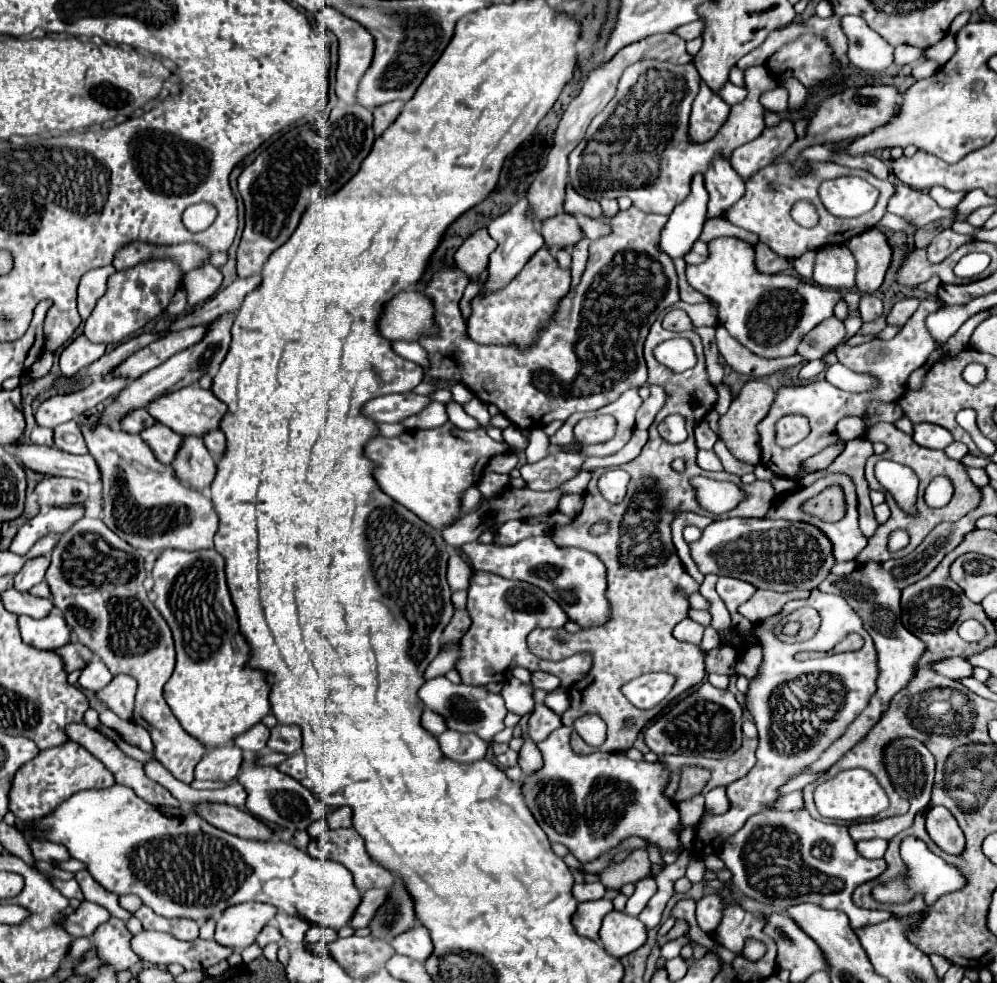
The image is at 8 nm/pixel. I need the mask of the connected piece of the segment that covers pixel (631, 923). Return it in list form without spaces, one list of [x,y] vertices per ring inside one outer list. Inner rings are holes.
[[[610,911],[602,921],[600,941],[610,955],[620,959],[620,955],[628,955],[644,945],[646,931],[648,929],[640,919],[622,911]]]

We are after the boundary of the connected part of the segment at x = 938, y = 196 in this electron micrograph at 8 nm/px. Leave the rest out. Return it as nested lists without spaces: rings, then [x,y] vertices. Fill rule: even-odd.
[[[940,185],[932,187],[932,189],[928,191],[928,195],[930,195],[940,207],[944,207],[944,209],[956,207],[956,205],[962,201],[962,197],[964,197],[962,191],[960,191],[960,193],[954,193],[954,191],[948,191],[946,187],[940,187]]]

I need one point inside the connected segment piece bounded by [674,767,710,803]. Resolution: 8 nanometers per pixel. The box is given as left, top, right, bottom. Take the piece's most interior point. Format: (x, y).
(691, 783)

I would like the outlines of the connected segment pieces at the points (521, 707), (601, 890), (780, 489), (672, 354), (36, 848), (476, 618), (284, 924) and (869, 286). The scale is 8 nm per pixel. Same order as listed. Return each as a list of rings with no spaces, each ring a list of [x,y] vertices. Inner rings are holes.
[[[510,679],[504,689],[502,697],[506,701],[506,709],[516,715],[528,715],[534,709],[534,699],[532,699],[532,687],[524,685],[518,679]]]
[[[578,883],[572,887],[572,895],[576,901],[594,901],[602,899],[606,893],[606,887],[602,883]]]
[[[774,477],[774,479],[770,479],[770,483],[772,483],[772,487],[774,487],[776,495],[790,493],[790,491],[794,491],[794,489],[798,487],[798,483],[796,483],[796,481],[792,481],[792,479],[784,479],[784,477]]]
[[[670,339],[660,343],[654,351],[656,359],[672,373],[682,373],[694,365],[694,347],[688,339]]]
[[[36,841],[30,843],[32,855],[36,861],[50,861],[50,863],[62,863],[70,859],[70,853],[66,847],[62,847],[60,843],[52,843],[52,841]]]
[[[474,571],[470,579],[466,609],[470,613],[472,625],[460,639],[462,657],[456,665],[464,685],[486,686],[491,682],[500,683],[501,678],[493,678],[493,675],[501,673],[509,680],[512,678],[511,669],[514,667],[526,667],[528,671],[550,671],[562,679],[562,689],[568,689],[584,675],[588,675],[592,667],[592,657],[588,653],[580,653],[572,659],[554,663],[538,659],[528,649],[526,637],[532,629],[560,629],[564,627],[564,621],[568,621],[568,615],[562,611],[562,607],[540,587],[524,581],[504,579],[486,571]]]
[[[278,913],[274,917],[276,925],[280,927],[280,933],[282,937],[288,941],[288,943],[302,943],[304,941],[304,935],[308,931],[308,923],[304,923],[302,919],[294,917],[294,915],[288,915],[288,913]]]
[[[874,227],[852,237],[846,245],[858,261],[856,289],[860,293],[874,293],[882,285],[892,259],[892,249],[884,233]],[[854,251],[858,251],[858,255]]]

